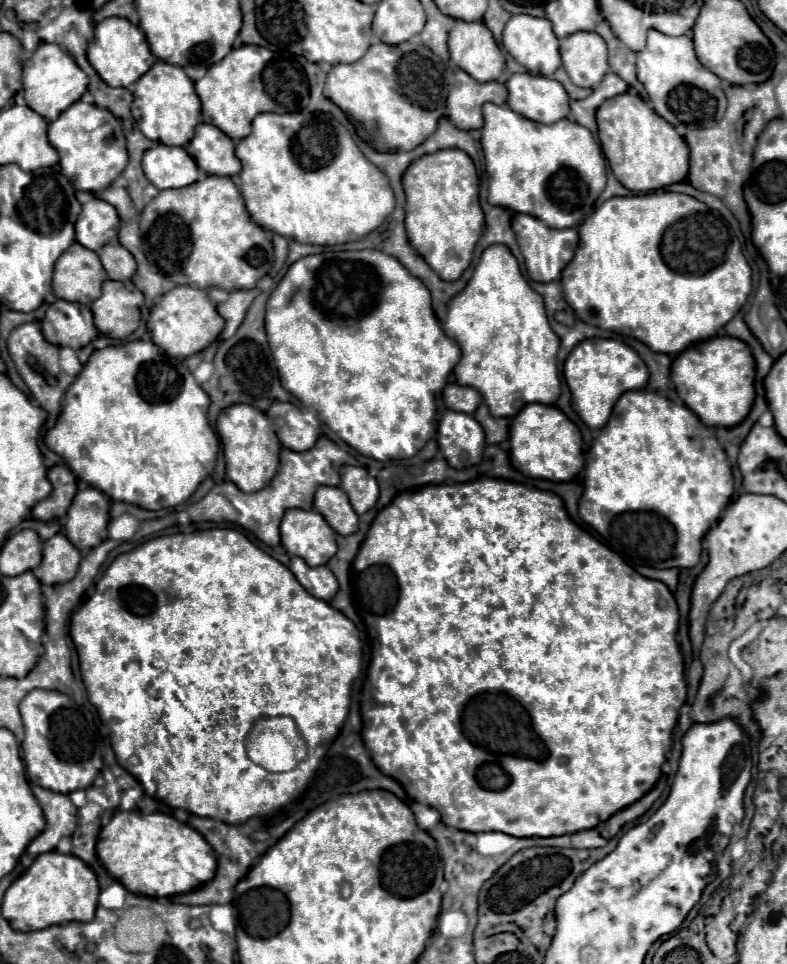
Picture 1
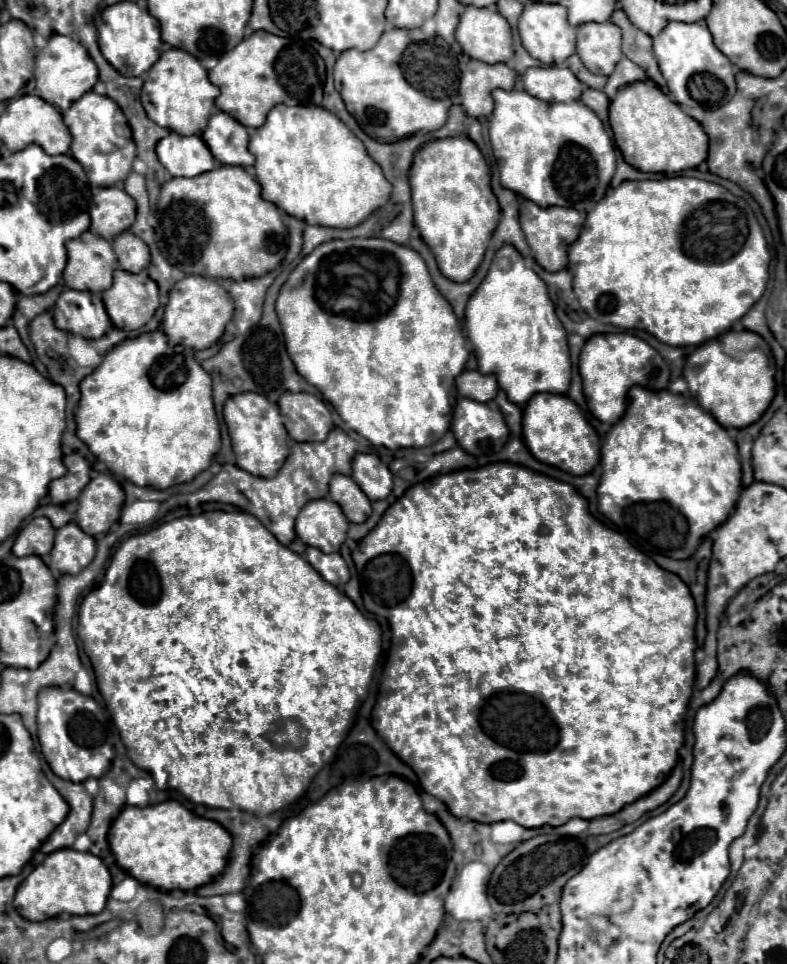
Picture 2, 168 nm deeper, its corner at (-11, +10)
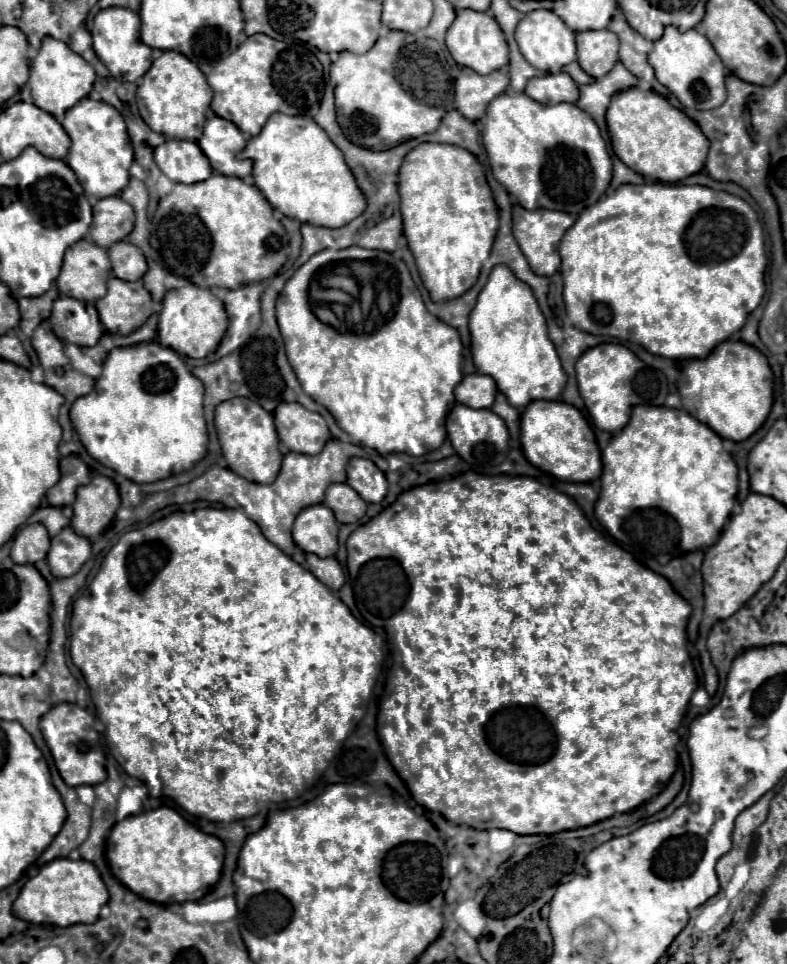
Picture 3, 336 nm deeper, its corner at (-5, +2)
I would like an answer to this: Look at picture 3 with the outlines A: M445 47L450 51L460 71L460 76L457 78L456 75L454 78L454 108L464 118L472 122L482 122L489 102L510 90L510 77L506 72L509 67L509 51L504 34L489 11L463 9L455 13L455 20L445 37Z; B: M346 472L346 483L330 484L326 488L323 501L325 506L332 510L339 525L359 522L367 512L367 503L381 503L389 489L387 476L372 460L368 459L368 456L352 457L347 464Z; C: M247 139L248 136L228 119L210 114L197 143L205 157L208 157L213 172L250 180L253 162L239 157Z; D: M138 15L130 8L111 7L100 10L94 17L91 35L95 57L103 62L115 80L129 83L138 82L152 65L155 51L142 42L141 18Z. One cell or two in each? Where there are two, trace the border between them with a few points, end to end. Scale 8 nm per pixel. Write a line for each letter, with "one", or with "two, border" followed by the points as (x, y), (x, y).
A: two, border (459, 68), (461, 66), (470, 67), (482, 74), (490, 73), (495, 69), (505, 70)
B: two, border (344, 483), (347, 483), (367, 502)
C: one
D: one

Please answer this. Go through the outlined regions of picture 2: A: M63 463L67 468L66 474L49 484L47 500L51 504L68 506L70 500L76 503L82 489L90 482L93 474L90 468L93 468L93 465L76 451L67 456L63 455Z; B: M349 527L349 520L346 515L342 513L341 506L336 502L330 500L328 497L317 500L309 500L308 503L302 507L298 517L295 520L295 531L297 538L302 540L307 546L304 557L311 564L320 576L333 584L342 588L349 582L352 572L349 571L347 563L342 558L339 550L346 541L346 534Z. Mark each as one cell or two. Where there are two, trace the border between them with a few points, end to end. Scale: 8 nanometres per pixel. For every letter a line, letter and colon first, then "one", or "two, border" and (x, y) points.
A: one
B: two, border (307, 547), (311, 545), (325, 552), (338, 552)

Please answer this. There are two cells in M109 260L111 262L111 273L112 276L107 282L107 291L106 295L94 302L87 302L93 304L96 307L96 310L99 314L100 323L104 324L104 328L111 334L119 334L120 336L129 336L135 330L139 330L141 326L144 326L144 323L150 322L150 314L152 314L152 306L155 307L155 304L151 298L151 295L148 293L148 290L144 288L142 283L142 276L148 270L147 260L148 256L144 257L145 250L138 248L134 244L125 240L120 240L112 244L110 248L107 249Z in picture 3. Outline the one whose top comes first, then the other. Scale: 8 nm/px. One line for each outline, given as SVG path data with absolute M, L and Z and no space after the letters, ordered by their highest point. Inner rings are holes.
M127 239L112 244L107 251L112 276L120 278L120 280L137 281L145 275L144 273L149 268L147 266L148 256L144 257L142 254L145 253L145 250L138 248Z
M115 276L108 280L105 296L87 303L96 307L104 328L120 336L129 336L150 322L152 306L155 307L142 279L128 282Z

